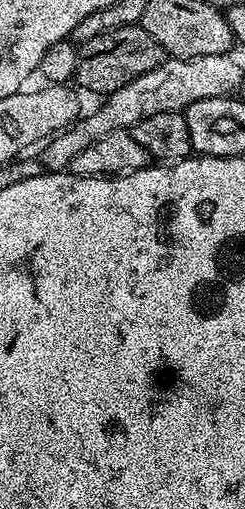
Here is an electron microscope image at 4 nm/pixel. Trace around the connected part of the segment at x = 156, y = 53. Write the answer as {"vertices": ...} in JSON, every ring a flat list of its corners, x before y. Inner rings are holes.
{"vertices":[[142,24,108,29,105,35,93,35,93,39,82,42,78,50,74,84,80,90,88,89,89,92,100,95,115,93,125,87,125,83,133,83,133,79,145,75,145,71,153,71,153,67,165,60,161,43,157,43,157,39,153,39,153,35,149,35]]}

